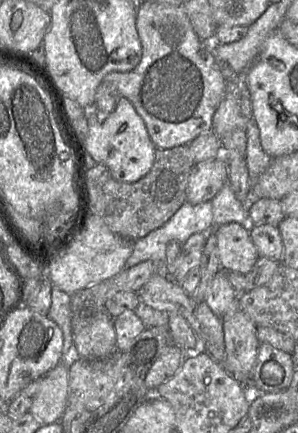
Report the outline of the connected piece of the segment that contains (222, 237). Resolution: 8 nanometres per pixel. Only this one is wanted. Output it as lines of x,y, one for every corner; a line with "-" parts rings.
235,222
215,227
220,268
226,272
245,275
260,257
250,238
250,227

